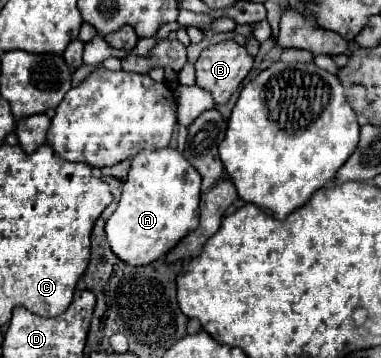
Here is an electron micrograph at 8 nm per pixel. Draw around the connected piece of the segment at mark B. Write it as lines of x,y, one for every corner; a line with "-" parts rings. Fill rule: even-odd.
225,40
201,52
195,62
195,84
207,90
215,104
225,104
251,68
253,56
249,56
235,40

